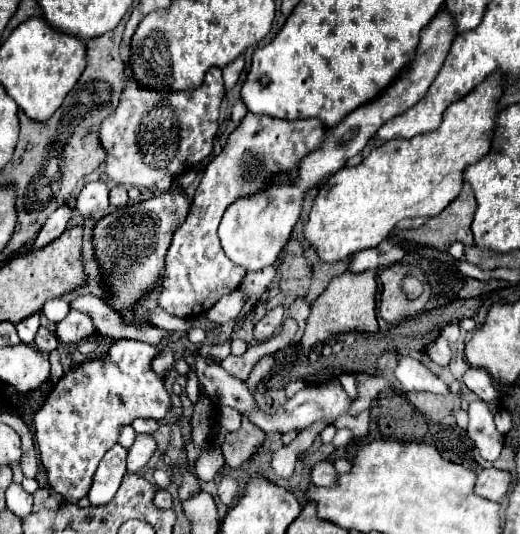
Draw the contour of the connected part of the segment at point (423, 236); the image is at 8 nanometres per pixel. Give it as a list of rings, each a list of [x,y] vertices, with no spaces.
[[[463,183],[463,195],[459,195],[453,203],[449,203],[439,215],[431,217],[423,227],[419,229],[409,229],[409,231],[397,231],[397,235],[401,239],[407,239],[407,241],[415,241],[419,245],[429,245],[433,249],[439,249],[439,251],[445,251],[453,241],[461,241],[463,245],[475,245],[473,241],[473,235],[471,235],[471,221],[473,221],[473,213],[475,213],[475,197],[473,197],[473,191],[467,183]]]

